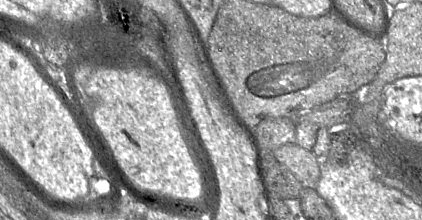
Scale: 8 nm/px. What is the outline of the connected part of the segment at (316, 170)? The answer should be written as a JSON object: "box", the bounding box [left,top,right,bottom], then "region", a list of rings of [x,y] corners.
{"box":[271,144,320,190],"region":[[[297,144],[278,147],[271,152],[271,155],[285,165],[304,188],[316,190],[316,184],[320,178],[320,159],[317,156]]]}

